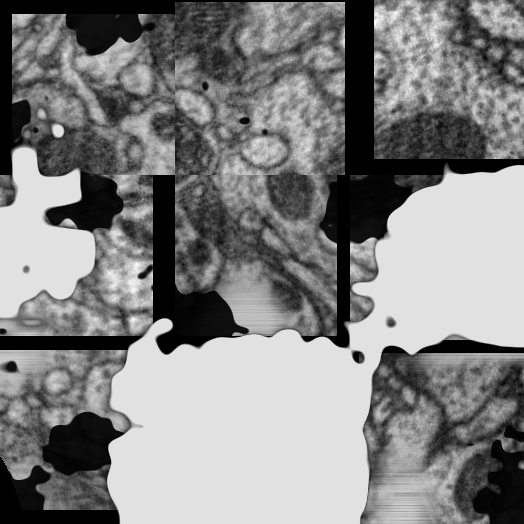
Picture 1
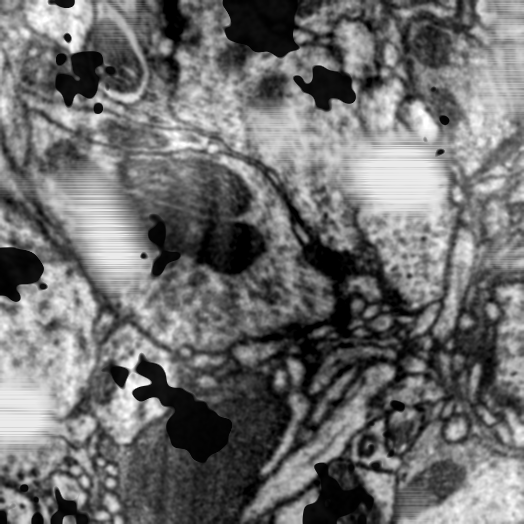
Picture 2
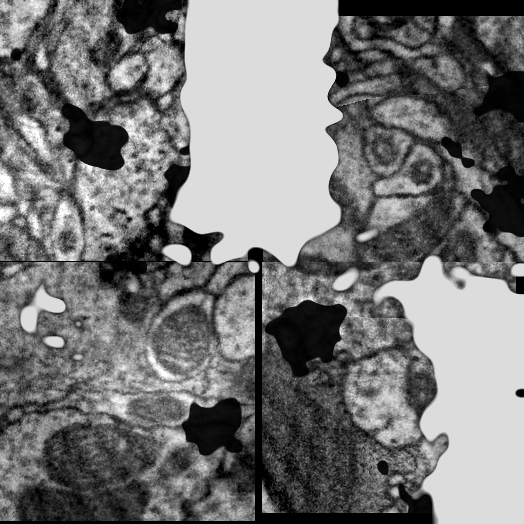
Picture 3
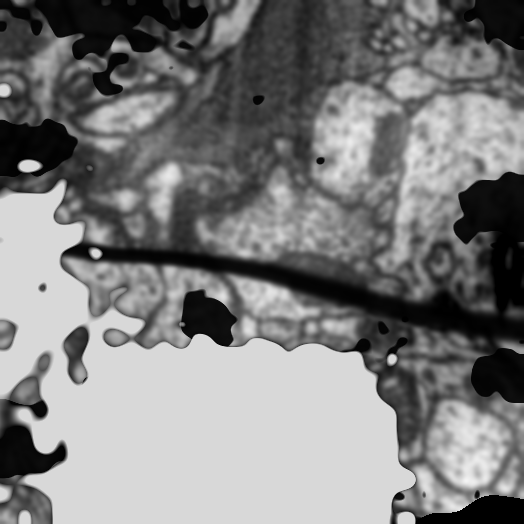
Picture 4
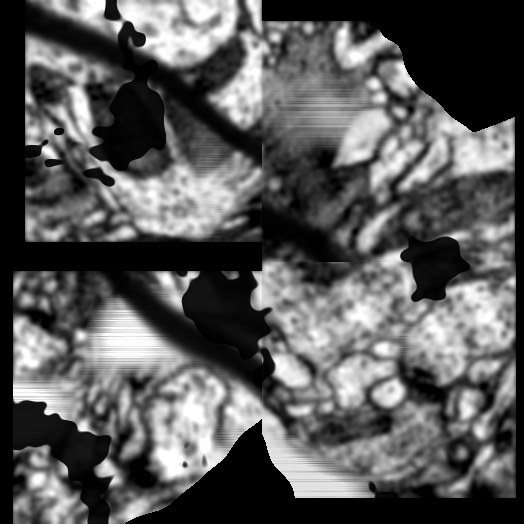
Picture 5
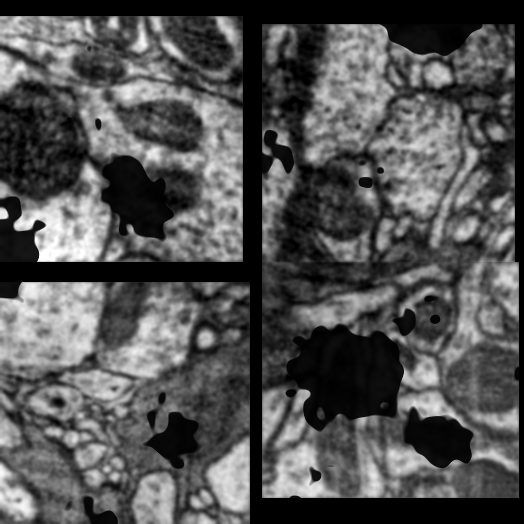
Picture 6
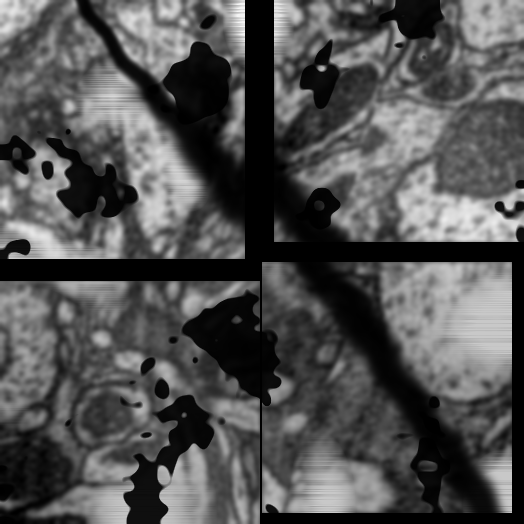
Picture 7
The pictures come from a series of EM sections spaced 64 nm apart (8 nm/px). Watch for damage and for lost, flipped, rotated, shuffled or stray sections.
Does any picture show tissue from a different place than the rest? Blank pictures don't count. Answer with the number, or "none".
1

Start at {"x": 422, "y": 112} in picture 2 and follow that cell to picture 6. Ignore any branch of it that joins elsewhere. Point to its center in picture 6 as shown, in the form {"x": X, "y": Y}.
{"x": 438, "y": 75}

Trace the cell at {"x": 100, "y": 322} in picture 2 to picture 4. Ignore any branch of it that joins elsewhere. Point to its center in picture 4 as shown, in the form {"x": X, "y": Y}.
{"x": 385, "y": 212}

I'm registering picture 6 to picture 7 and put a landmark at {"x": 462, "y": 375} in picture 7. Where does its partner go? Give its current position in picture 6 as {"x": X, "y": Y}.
{"x": 28, "y": 356}

